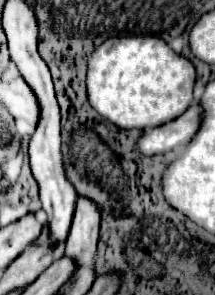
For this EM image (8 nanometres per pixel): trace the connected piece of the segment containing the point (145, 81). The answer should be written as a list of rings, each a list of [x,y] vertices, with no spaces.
[[[158,36],[110,38],[88,60],[88,100],[118,128],[156,128],[184,114],[194,100],[196,70]]]

